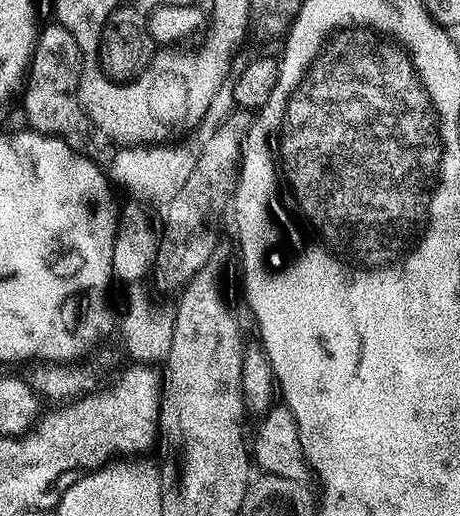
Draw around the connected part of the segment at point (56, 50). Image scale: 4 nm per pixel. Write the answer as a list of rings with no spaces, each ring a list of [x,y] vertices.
[[[51,22],[37,33],[34,52],[31,54],[29,71],[25,76],[21,93],[22,108],[33,131],[42,136],[57,136],[75,152],[85,153],[90,144],[92,125],[89,116],[82,111],[78,100],[78,78],[82,74],[83,53],[76,38],[62,24]]]

